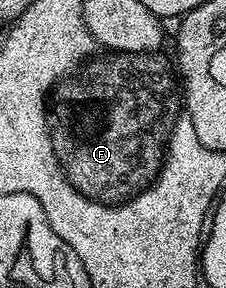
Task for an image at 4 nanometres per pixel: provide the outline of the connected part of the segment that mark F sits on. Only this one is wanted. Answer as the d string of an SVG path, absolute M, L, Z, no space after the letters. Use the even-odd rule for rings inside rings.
M110 52L108 56L106 61L90 60L76 76L62 80L52 90L47 101L47 120L51 147L65 178L84 197L102 201L104 205L115 205L149 188L157 178L167 152L171 118L178 112L179 101L173 98L174 70L171 65L169 70L160 52Z

